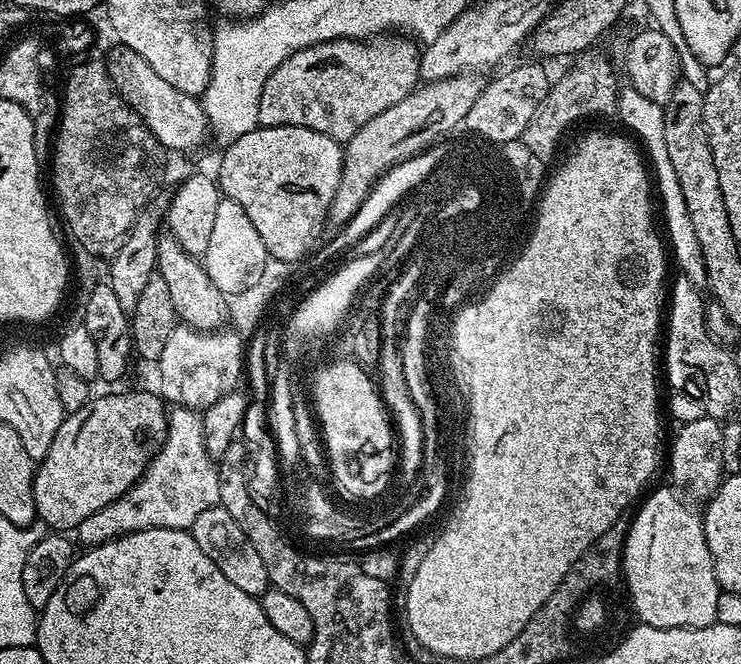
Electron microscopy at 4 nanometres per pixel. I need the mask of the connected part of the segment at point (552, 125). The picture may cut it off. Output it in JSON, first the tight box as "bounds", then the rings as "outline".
{"bounds":[522,54,618,162],"outline":[[[581,54],[571,61],[572,64],[560,77],[551,81],[548,96],[538,102],[538,110],[530,122],[526,122],[526,130],[522,144],[537,161],[548,162],[560,148],[560,139],[571,130],[575,124],[583,120],[596,120],[599,116],[613,116],[618,112],[618,87],[616,76],[612,73],[612,64],[604,56]]]}

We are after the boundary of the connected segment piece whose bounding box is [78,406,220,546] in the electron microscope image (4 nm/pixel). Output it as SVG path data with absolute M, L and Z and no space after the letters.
M176 406L168 412L168 431L162 437L164 445L160 453L151 457L150 463L144 469L144 475L122 498L110 502L110 506L102 506L98 514L90 514L86 522L82 522L78 529L80 540L84 546L105 544L111 540L122 538L126 534L134 534L138 530L154 530L155 528L191 529L194 518L202 514L202 510L210 510L220 503L220 474L217 461L210 458L204 441L202 430L202 416L195 408Z

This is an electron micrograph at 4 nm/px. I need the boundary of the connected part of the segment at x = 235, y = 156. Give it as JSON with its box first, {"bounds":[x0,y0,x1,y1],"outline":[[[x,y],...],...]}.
{"bounds":[218,126,344,265],"outline":[[[306,126],[259,127],[250,130],[250,134],[242,134],[233,144],[227,145],[223,152],[218,175],[221,193],[246,210],[246,218],[254,222],[254,230],[258,230],[273,261],[281,260],[284,264],[292,265],[303,261],[317,247],[316,239],[332,210],[344,165],[341,141],[326,134],[318,134],[318,130],[306,130]]]}

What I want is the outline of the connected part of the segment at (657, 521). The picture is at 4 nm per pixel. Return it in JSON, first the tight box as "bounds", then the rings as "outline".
{"bounds":[622,488,722,628],"outline":[[[660,488],[657,492],[649,491],[635,509],[636,517],[631,517],[628,536],[624,540],[622,580],[628,583],[628,596],[632,599],[632,608],[637,616],[635,619],[639,623],[659,628],[710,626],[716,623],[718,598],[722,589],[714,574],[714,558],[706,546],[704,521],[701,513],[695,512],[691,508],[693,505],[687,499],[679,500],[671,492],[673,489],[668,488]]]}

